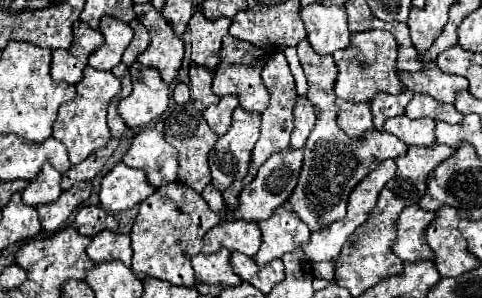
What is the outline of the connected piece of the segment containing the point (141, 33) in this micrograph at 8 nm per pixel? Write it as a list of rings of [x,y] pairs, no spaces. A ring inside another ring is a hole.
[[[131,20],[129,26],[135,30],[135,38],[133,38],[133,42],[129,44],[129,48],[127,48],[125,54],[123,54],[123,64],[125,64],[125,66],[133,64],[133,62],[137,60],[137,56],[139,56],[141,52],[145,52],[147,46],[149,46],[149,32],[147,32],[147,28],[145,28],[139,20]]]

